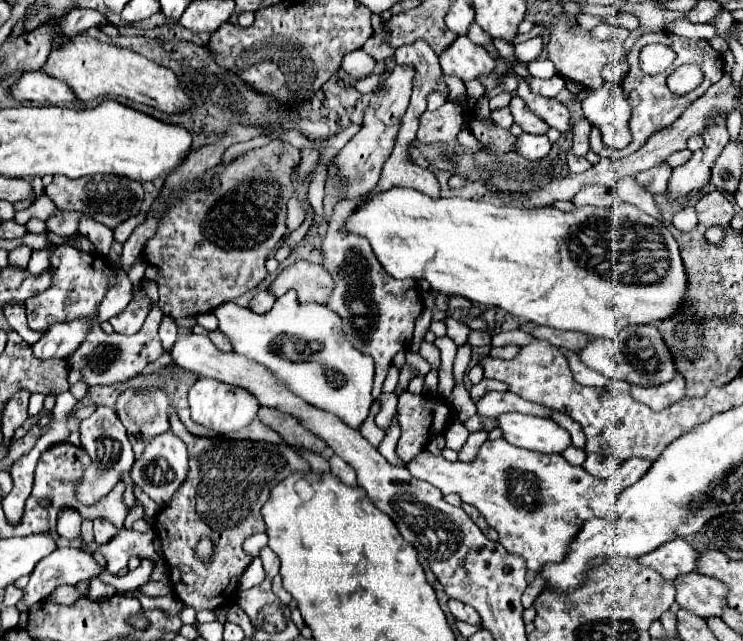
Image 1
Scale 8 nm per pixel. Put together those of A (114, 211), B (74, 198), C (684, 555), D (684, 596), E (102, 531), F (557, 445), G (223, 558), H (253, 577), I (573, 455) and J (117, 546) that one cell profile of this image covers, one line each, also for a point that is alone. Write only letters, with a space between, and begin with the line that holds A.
A B
C
D
E
F
G
H
I
J

